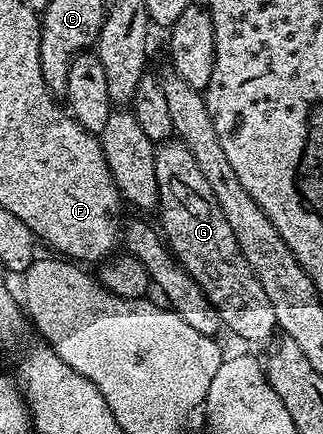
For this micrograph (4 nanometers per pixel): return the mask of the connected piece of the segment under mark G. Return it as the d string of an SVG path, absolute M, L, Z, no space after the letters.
M167 141L156 148L154 168L158 185L157 212L159 211L161 223L159 229L171 249L171 254L190 273L193 281L201 285L205 297L209 297L209 301L217 309L228 332L231 330L233 334L240 335L247 343L270 344L277 335L277 313L273 313L273 304L269 302L265 289L261 289L261 281L257 281L253 269L249 269L249 261L245 261L245 253L241 253L241 245L237 245L237 237L233 237L233 229L221 213L204 173L197 166L197 161L182 143Z

